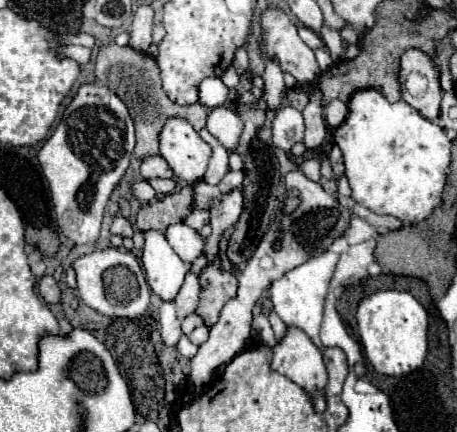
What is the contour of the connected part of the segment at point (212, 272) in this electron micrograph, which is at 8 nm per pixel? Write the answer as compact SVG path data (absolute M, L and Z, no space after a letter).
M216 259L214 263L202 269L200 283L202 283L202 295L200 295L200 305L196 311L204 319L204 324L211 327L219 319L222 305L230 297L234 297L238 289L238 281L232 273L222 271L220 261Z

